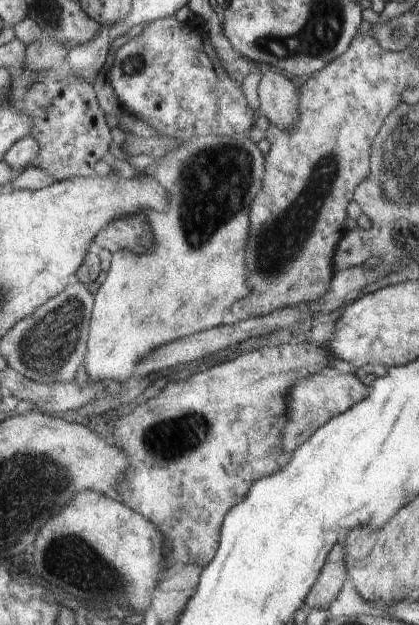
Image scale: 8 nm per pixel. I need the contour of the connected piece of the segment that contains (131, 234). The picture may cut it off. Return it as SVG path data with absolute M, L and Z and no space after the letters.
M139 212L111 222L93 236L93 249L106 249L112 254L119 250L129 250L136 254L153 249L153 232L144 214Z

